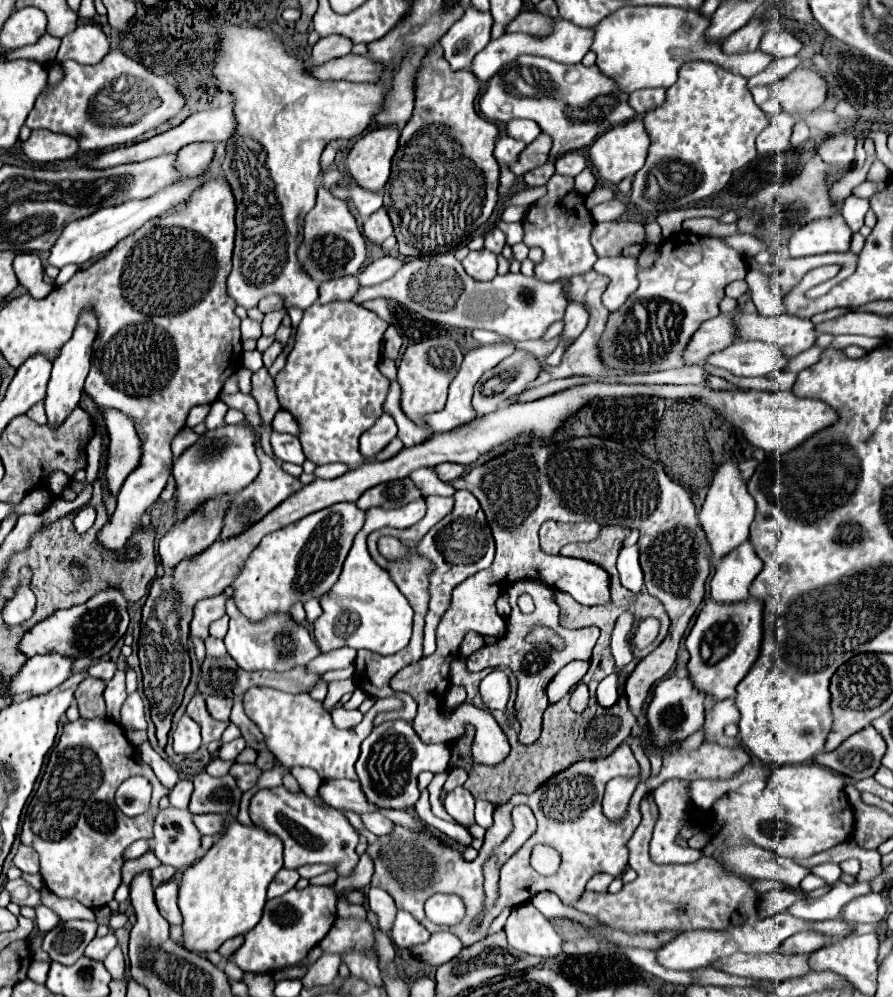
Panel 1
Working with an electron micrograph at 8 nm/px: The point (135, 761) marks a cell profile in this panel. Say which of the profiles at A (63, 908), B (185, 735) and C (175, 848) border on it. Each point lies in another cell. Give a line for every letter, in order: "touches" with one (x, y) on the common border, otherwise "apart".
A: touches (70, 898)
B: apart
C: touches (153, 823)

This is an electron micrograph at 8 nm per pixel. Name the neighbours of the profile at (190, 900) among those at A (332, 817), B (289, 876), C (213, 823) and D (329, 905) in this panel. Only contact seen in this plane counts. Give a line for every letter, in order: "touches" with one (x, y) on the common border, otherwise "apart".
A: touches (277, 836)
B: touches (271, 881)
C: touches (222, 830)
D: touches (259, 919)

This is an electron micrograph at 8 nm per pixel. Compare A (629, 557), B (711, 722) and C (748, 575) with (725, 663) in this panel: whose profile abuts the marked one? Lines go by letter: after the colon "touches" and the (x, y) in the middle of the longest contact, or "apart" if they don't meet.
A: apart
B: touches (724, 699)
C: touches (725, 601)

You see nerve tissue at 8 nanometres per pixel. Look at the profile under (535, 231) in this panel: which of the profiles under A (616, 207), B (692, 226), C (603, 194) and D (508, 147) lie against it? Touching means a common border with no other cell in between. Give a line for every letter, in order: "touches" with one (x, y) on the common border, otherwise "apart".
A: touches (591, 215)
B: apart
C: touches (584, 203)
D: apart

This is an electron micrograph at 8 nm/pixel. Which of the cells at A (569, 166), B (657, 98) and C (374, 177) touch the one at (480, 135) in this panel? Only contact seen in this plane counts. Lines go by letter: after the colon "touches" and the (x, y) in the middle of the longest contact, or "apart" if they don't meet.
A: apart
B: apart
C: touches (391, 160)

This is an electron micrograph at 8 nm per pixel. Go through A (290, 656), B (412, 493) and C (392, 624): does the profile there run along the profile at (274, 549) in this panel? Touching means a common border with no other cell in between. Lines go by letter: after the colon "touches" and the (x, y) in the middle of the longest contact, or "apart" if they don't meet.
A: touches (248, 618)
B: touches (359, 507)
C: touches (346, 556)

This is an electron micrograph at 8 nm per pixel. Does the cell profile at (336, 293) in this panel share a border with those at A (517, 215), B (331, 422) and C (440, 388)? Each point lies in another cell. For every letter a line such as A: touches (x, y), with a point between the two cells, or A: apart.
A: apart
B: touches (334, 300)
C: apart

